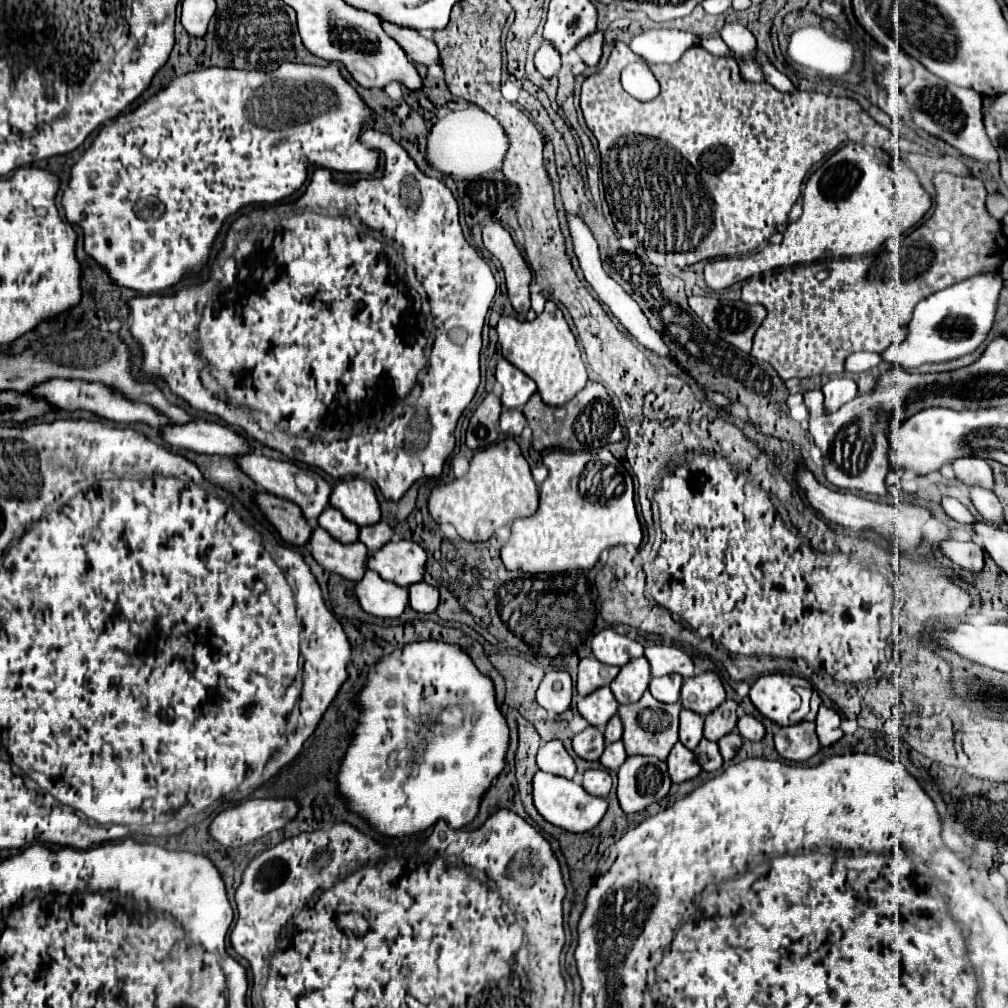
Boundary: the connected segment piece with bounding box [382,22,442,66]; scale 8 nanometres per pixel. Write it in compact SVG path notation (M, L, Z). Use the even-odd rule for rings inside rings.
M382 22L382 28L386 30L386 34L390 38L394 38L406 50L410 60L424 64L424 66L432 66L432 64L440 66L442 64L438 46L430 38L420 36L416 30L406 30L402 26L394 26L388 22Z

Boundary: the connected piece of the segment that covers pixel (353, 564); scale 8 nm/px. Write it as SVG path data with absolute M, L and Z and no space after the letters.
M314 526L308 544L312 548L312 558L330 572L336 572L348 580L356 580L366 570L368 550L366 546L362 546L362 542L340 544L332 540L326 530Z

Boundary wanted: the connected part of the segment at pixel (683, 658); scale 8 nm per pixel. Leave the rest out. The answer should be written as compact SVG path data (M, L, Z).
M664 644L648 646L644 656L650 662L652 676L666 676L666 674L672 674L672 672L676 672L680 676L694 674L694 664L692 664L690 656L684 654L676 646L664 646Z

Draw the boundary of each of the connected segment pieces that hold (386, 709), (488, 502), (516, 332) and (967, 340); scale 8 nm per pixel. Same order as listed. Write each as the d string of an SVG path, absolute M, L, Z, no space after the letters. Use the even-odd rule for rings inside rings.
M418 640L378 660L368 670L366 682L358 690L354 704L360 714L346 748L346 756L342 758L334 778L336 792L344 806L352 814L364 818L374 830L378 830L378 834L386 838L422 834L438 820L445 820L450 828L468 826L476 818L482 796L490 788L492 780L504 770L510 744L510 730L496 704L492 678L482 674L460 646L440 640ZM422 704L432 706L426 722L426 748L418 768L406 776L406 770L410 770L410 758L414 758L414 750L406 748L406 732L416 732L412 730L416 728L414 714L422 712Z
M512 438L478 450L464 478L436 486L430 496L428 510L436 522L452 524L460 538L468 542L488 540L496 528L512 524L518 518L528 518L538 510L538 488L530 466Z
M552 300L546 302L546 310L532 322L528 320L520 322L516 318L500 318L496 330L502 356L536 382L538 392L546 404L562 406L570 402L586 386L588 374L582 362L580 348L576 344L574 334L568 328L562 310Z
M984 274L968 278L924 298L914 310L908 338L902 344L884 350L880 358L888 364L910 370L926 362L944 362L972 354L988 338L988 332L996 318L1002 284L1004 280L1000 274Z

